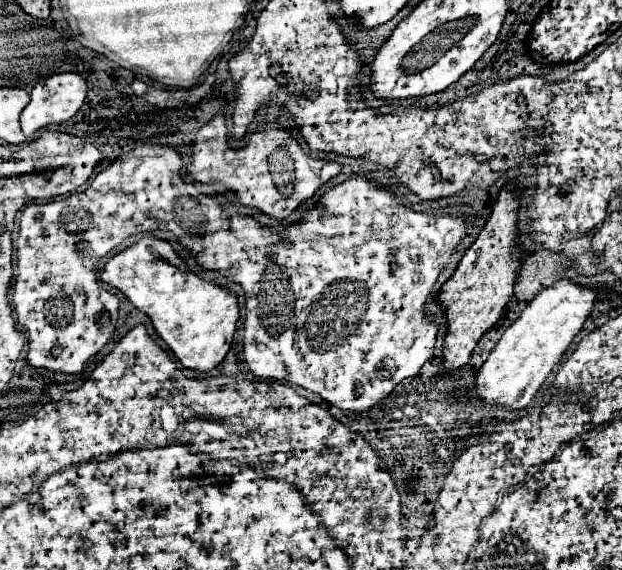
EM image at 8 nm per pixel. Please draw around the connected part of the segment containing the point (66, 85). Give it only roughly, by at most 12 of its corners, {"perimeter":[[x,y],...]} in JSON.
{"perimeter":[[77,73],[47,77],[21,113],[29,137],[69,121],[87,83]]}

